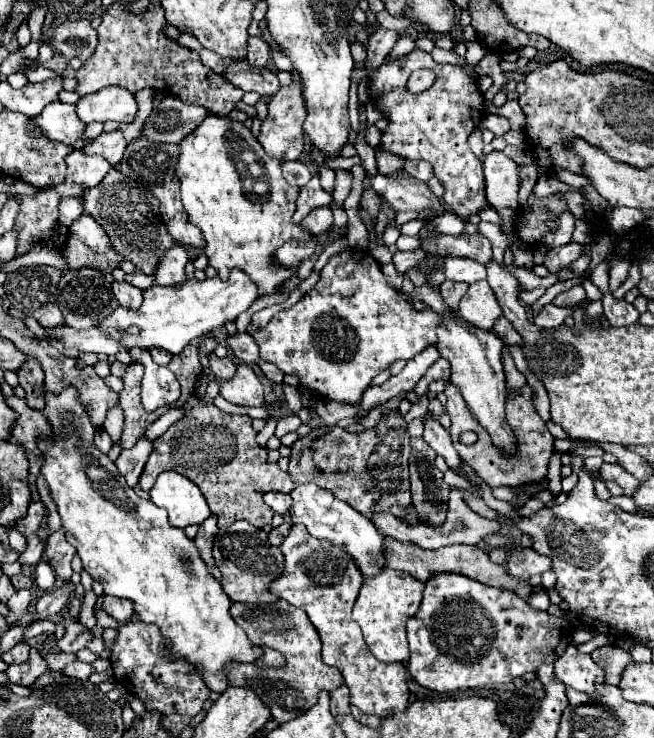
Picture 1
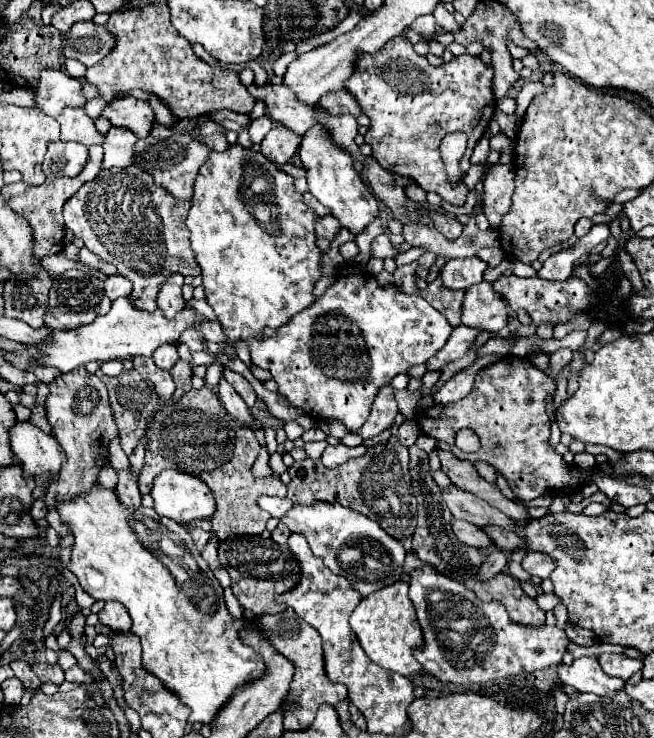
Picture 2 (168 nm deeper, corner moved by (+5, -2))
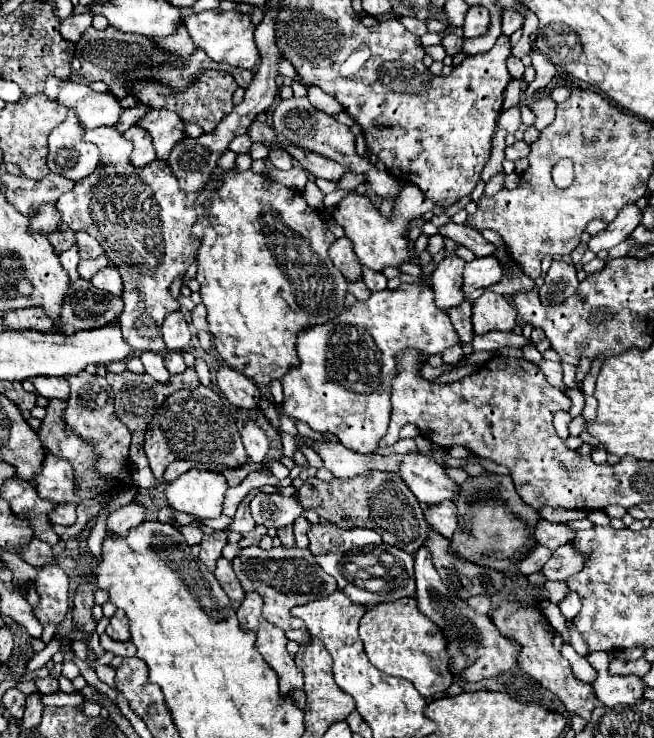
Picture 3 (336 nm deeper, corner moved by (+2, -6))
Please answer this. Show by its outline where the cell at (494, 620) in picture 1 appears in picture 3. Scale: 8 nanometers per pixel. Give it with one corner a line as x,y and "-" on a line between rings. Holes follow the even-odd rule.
419,548
415,554
415,582
417,582
417,608
437,624
447,640
449,652
449,672
461,682
481,682
487,678
497,678
505,672
519,668
521,646
507,636
503,636
489,616
477,614
465,600
447,600
449,588
441,582
441,576
433,568
431,554
427,548

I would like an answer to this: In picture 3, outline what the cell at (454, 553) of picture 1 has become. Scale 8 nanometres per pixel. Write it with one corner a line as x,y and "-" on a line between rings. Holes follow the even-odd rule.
515,600
501,602
499,608
493,610
491,618
493,618
493,624
499,628
501,634
505,634
507,638
511,638
523,646
523,650
521,650
523,672
533,676
543,688
551,690
565,704
565,708
569,712
575,712
587,720
591,716
591,710
599,706
599,700
593,696
593,690
589,684
581,684
573,676
569,662
561,656
559,650
555,650
555,646
553,646
553,634
555,632
553,632
553,626
549,624
549,620
543,614
539,614
537,608
523,606
521,602
515,602

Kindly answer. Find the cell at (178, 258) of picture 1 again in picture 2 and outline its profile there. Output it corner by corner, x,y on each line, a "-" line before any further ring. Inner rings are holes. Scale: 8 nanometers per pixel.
182,274
168,276
166,284
162,286
162,290
158,294
158,308
164,312
164,316
168,320
172,320
180,310
186,308
186,302
182,298
182,284
184,284

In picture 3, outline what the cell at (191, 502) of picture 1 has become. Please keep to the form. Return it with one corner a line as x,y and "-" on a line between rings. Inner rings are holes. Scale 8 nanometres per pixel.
189,470
167,484
165,496
171,510
207,520
221,516
221,504
227,488
225,476
209,470

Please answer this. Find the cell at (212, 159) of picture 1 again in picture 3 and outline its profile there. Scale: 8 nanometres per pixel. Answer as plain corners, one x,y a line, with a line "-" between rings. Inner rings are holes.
237,168
225,170
217,176
211,176
203,188
203,192
197,196
197,224
193,226
193,236
201,242
199,250
197,250
197,282
201,284
201,298
203,304
207,308
207,320
209,320
209,330
213,332
213,340
215,340
215,348
219,352
219,356
227,362
227,366
239,370
241,374
245,374
247,378
251,378
257,384
267,386
271,380
279,380
291,366
297,364
297,352
295,352
295,338
299,334
301,328
313,326
313,324
323,324
327,320
331,320
333,316
337,316
345,306
343,306
343,298
347,294
347,282
343,278
343,274
333,266
327,250
329,246
335,242
333,232
325,226
325,222
321,220
321,216
307,206
303,194
299,190
291,190
279,182
269,182
269,178
265,178
263,174
255,174
253,170
245,170
239,172

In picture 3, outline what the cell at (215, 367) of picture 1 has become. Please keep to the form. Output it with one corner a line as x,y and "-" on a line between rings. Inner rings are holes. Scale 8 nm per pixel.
247,420
241,430
241,436
243,436
243,446
245,446
251,462
263,462
267,456
267,450
269,450
265,432
253,420

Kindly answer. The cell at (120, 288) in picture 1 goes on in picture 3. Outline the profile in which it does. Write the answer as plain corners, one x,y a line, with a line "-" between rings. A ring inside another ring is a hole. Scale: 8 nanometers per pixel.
107,266
105,270
97,272
91,278
91,284
99,290
105,290
105,292
113,294
113,296
121,296
121,290
123,290
123,282
121,282
121,276
119,276
115,266

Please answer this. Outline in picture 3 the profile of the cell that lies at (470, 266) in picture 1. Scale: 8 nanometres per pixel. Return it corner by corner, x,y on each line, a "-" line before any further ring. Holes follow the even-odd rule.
487,256
487,258
475,258
465,264
463,270
463,292
469,296
473,290
497,284
503,276
503,268
497,258

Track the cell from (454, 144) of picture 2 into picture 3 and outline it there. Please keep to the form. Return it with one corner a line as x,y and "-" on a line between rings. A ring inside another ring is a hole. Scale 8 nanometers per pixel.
407,184
401,190
401,196
399,196
399,202
395,204
391,220
379,214
377,206
371,202
369,196
357,194
357,192
349,192
341,202
337,202
331,216
345,230
345,236
353,242
353,250
355,250
359,262
369,266
371,270
381,272
385,266
399,266
399,264
411,260
411,252
407,248
409,242
405,240
405,228
409,226
409,220
421,218
425,212
433,210
435,206
437,204
433,204
433,200
425,198
417,186

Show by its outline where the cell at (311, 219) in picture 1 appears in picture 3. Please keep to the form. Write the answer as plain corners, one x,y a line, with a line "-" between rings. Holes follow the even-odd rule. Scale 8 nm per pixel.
337,238
333,246
329,248
329,256
335,264
335,268
349,280
361,278
361,266
357,264
357,256
353,256
353,246
349,238

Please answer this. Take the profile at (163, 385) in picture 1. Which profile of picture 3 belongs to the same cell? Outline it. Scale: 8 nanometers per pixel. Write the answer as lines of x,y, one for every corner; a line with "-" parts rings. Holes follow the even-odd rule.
143,352
141,354
141,362
143,362
143,366
145,366
145,372
153,378
153,380
157,380
157,382
161,382
161,384
167,384
169,382
169,372
167,372
167,368
165,368
165,364
163,364
163,354
155,354
155,352

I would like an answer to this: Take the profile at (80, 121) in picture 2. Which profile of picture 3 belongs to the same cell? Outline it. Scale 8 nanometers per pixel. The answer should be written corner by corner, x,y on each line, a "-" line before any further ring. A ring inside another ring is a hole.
101,126
95,130
85,130
85,140
99,146
103,164
85,180
75,182
75,188
65,196
61,196
55,206
61,212
63,222
71,230
89,232
105,248
105,254
113,258
113,266
119,270
125,284
123,296
121,296
125,302
125,308
119,316
125,342
139,352
145,352
145,350
161,352
165,350
165,342
161,340
163,318
169,312
179,308
179,302
169,296
169,284
179,274
183,276
187,272
187,268
195,262
195,252
199,248
199,242
191,238
191,228
197,218
193,210
197,194
185,194
183,190
179,190
179,184
173,178
169,166
161,160
155,160
153,164
142,169
133,168
129,164
129,154
133,146
115,128

